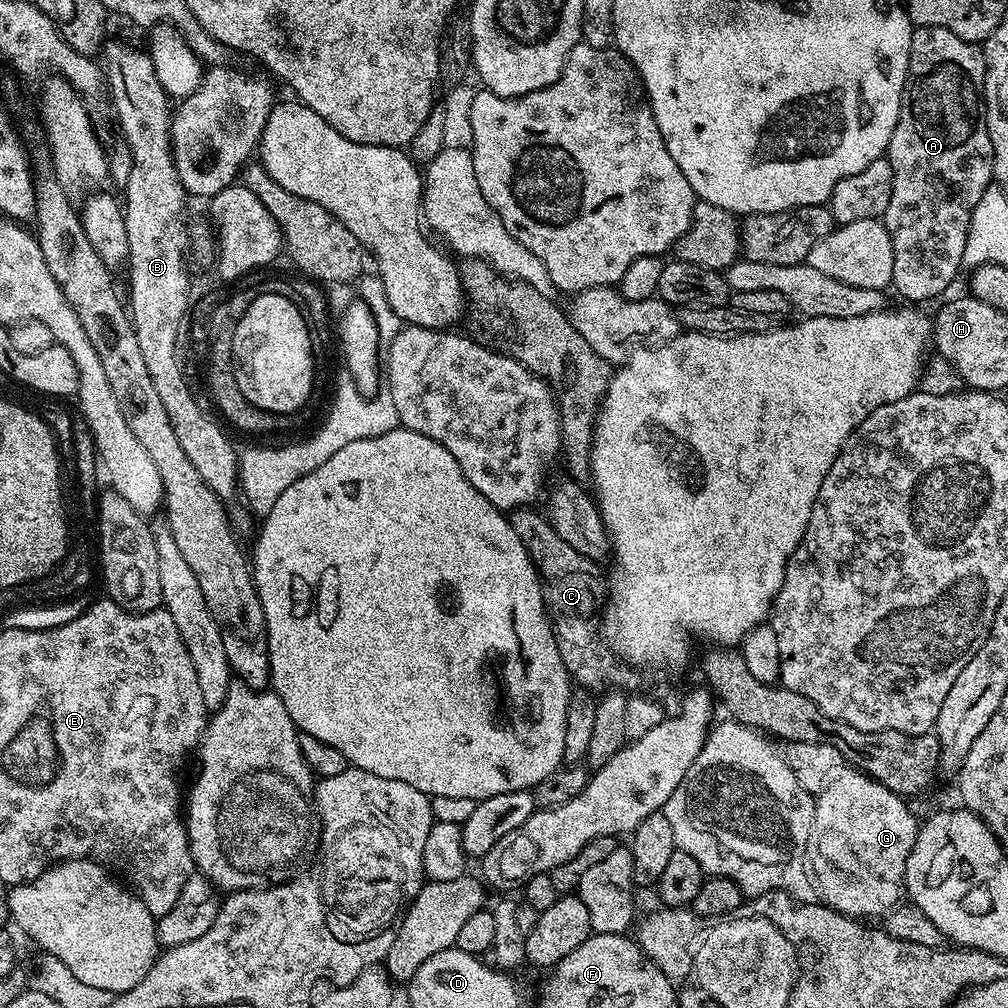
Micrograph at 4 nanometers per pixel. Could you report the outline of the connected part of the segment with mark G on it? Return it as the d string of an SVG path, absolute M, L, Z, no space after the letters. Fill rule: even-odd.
M845 766L830 774L829 780L815 797L816 809L812 821L812 833L808 839L810 872L818 889L819 899L835 912L853 918L877 916L883 918L901 903L905 895L904 871L906 858L916 841L918 819L907 808L905 797L892 792L872 779L867 772Z

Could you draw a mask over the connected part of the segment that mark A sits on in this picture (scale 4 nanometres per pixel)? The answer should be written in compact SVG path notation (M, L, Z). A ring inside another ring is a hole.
M917 27L913 31L908 80L904 83L898 126L894 126L886 158L894 170L894 194L890 194L890 206L886 206L882 217L893 243L891 287L908 302L943 297L956 271L964 264L974 206L978 206L978 198L986 194L994 180L994 150L984 117L984 53L973 41L958 38L958 34L950 34L945 28Z

